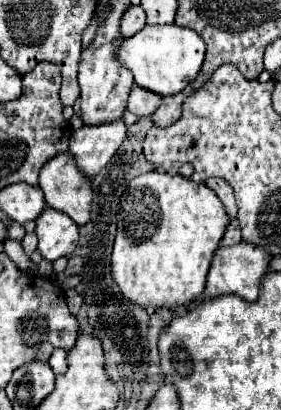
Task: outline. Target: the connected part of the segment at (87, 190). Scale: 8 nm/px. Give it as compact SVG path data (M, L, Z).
M57 154L39 172L39 188L45 194L45 202L71 216L77 224L89 222L91 212L91 182L85 178L71 154Z

